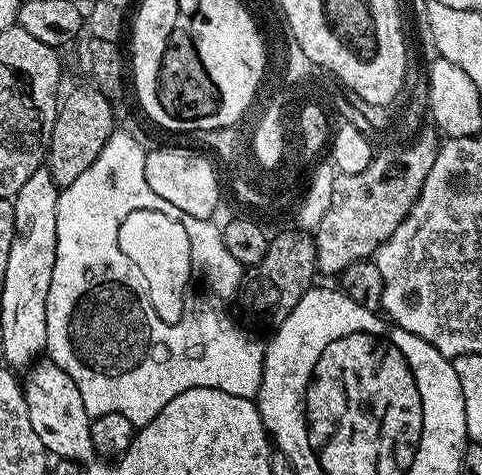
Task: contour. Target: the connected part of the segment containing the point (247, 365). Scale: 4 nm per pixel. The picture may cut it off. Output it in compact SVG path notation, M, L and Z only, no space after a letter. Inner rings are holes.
M116 130L111 133L109 142L105 142L101 154L97 154L97 160L93 162L93 166L89 166L89 170L85 170L85 174L81 174L81 178L77 178L77 182L73 182L66 190L60 191L57 206L57 258L53 266L53 282L49 282L49 298L45 310L46 355L52 364L65 370L67 380L72 380L77 384L89 416L94 418L101 414L125 414L125 418L129 418L129 422L133 422L137 426L153 422L153 418L157 418L157 414L161 414L161 410L165 410L165 406L169 406L169 402L173 402L173 398L177 398L177 394L194 388L205 388L208 387L208 384L217 390L225 390L225 394L237 394L246 400L255 400L259 395L263 377L265 351L262 343L258 344L257 341L250 340L241 329L234 328L230 318L227 317L227 300L233 299L234 296L236 299L235 284L244 283L245 272L231 272L233 254L223 256L223 252L217 248L215 248L215 254L207 252L207 250L199 250L199 246L192 242L191 232L187 232L183 216L175 216L177 206L167 204L165 198L161 198L161 194L153 194L153 186L149 186L149 182L145 182L146 157L145 148L142 148L129 133ZM119 224L155 224L155 316L151 316L151 308L143 308L143 304L139 304L139 300L131 300L131 276L127 276L127 272L123 272L123 264L119 264L119 260L123 260L123 256L119 256L119 248L115 248L115 228L119 228Z

